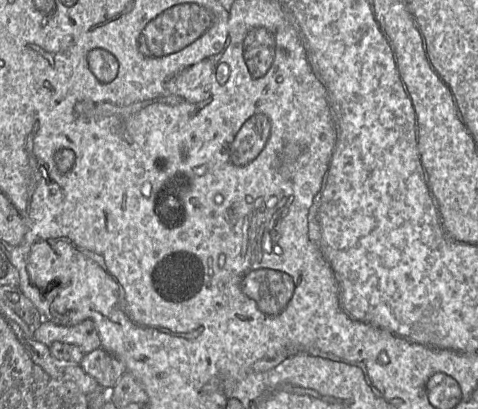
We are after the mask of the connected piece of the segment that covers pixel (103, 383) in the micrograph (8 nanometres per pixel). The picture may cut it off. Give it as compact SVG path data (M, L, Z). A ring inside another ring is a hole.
M101 347L84 354L79 365L104 389L112 389L126 371L119 359Z

